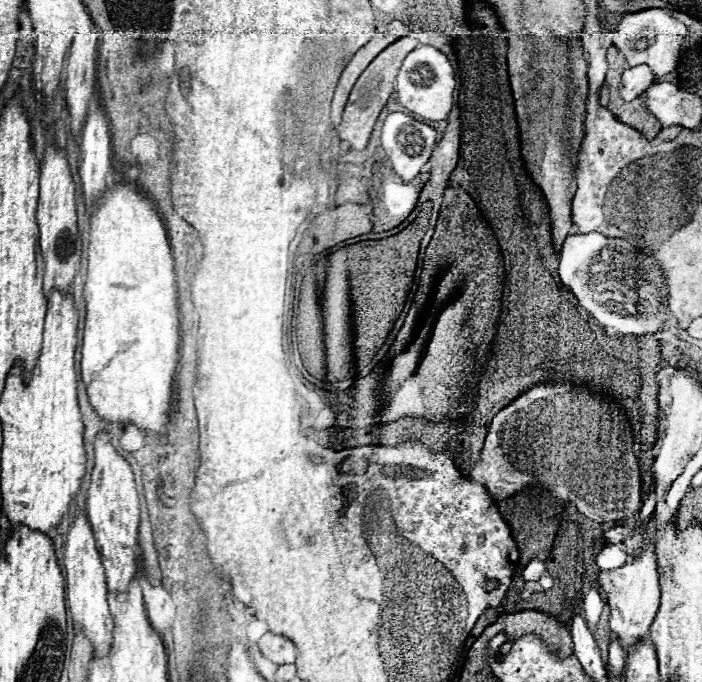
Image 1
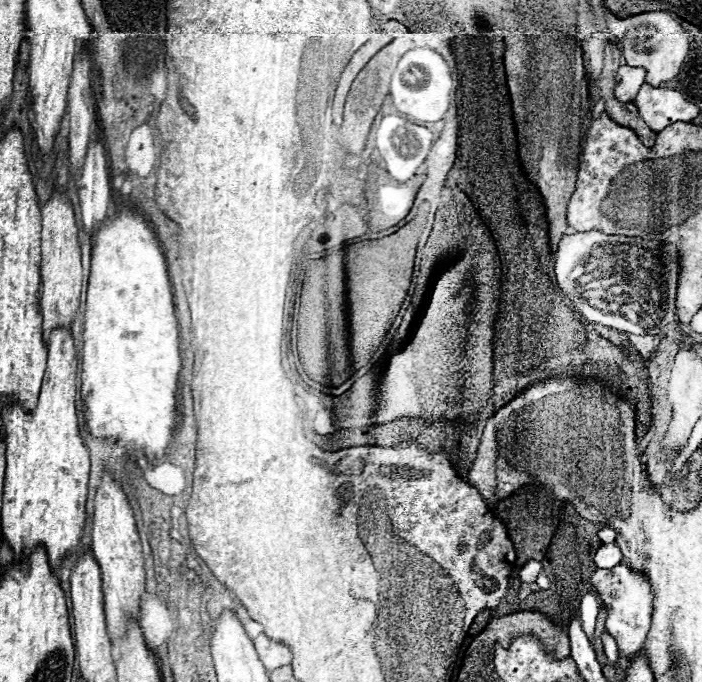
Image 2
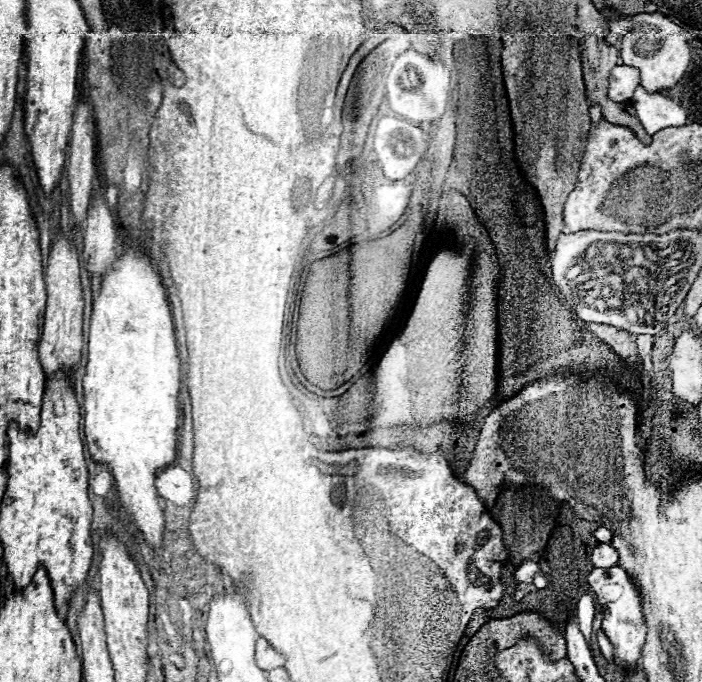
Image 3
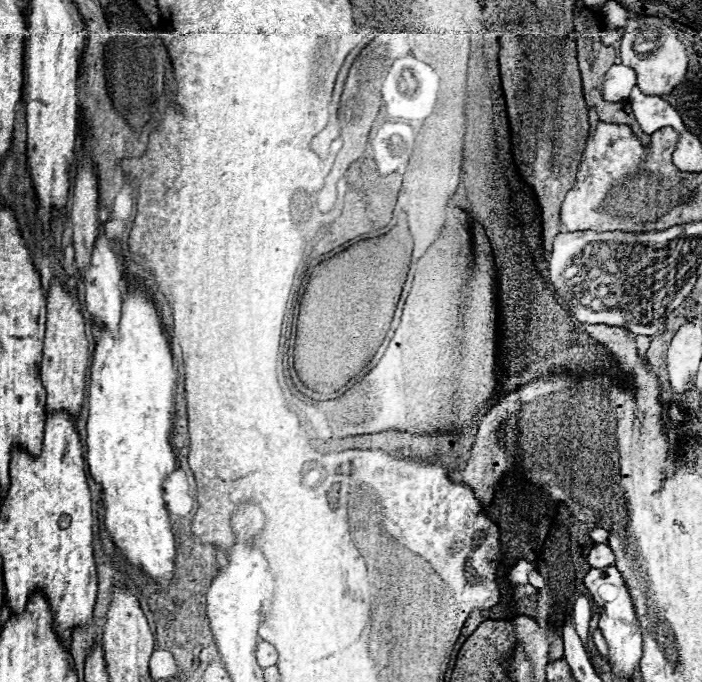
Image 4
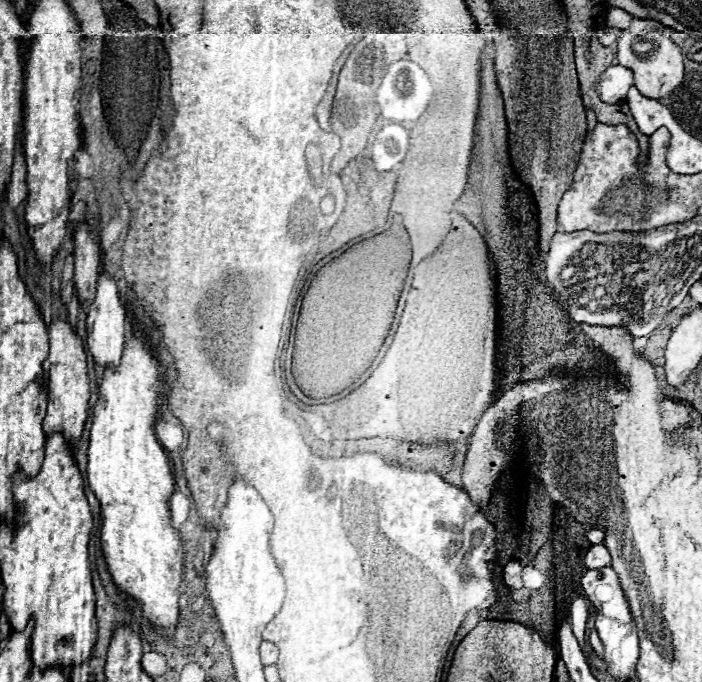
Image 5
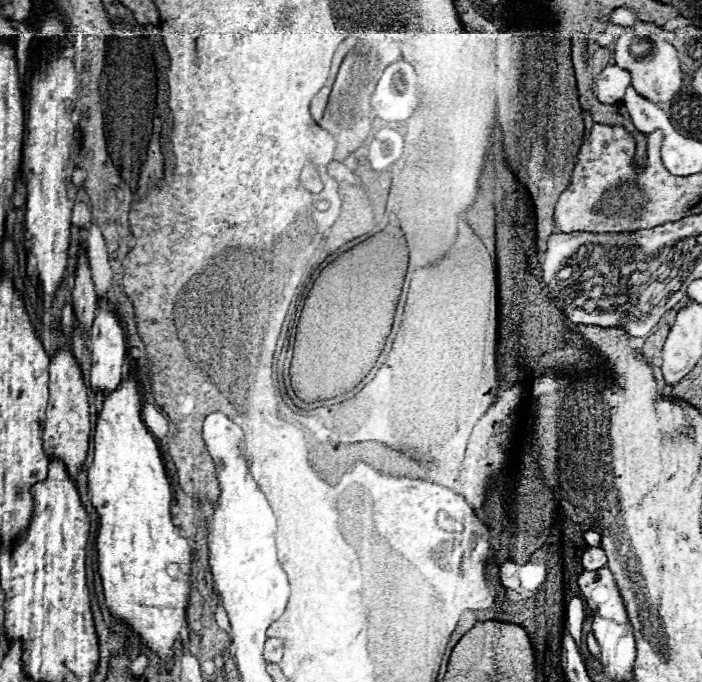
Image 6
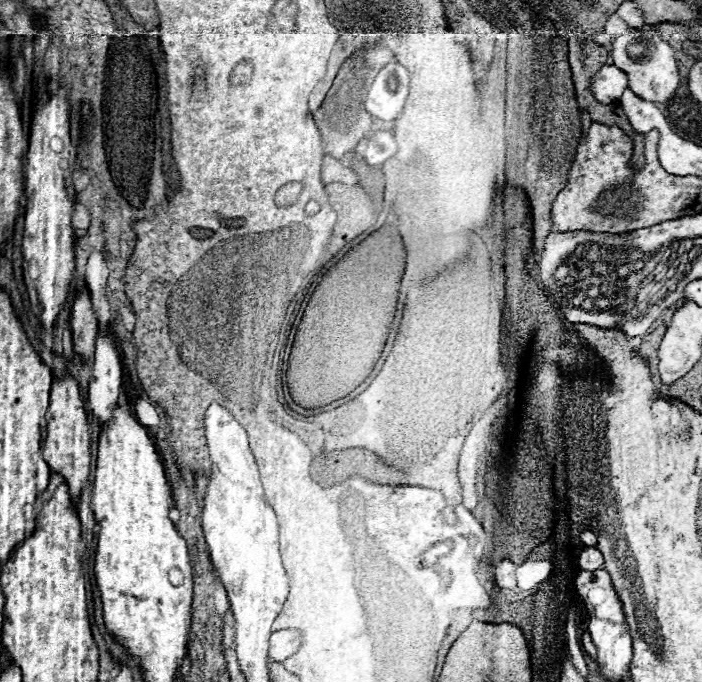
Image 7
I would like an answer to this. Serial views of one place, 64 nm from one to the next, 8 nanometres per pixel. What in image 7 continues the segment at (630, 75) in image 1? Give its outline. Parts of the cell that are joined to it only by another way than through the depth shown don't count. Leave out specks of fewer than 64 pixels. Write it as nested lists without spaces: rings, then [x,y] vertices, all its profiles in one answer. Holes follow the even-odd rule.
[[[602,66],[590,84],[594,98],[602,104],[610,104],[622,96],[622,90],[628,88],[628,78],[616,66]]]

